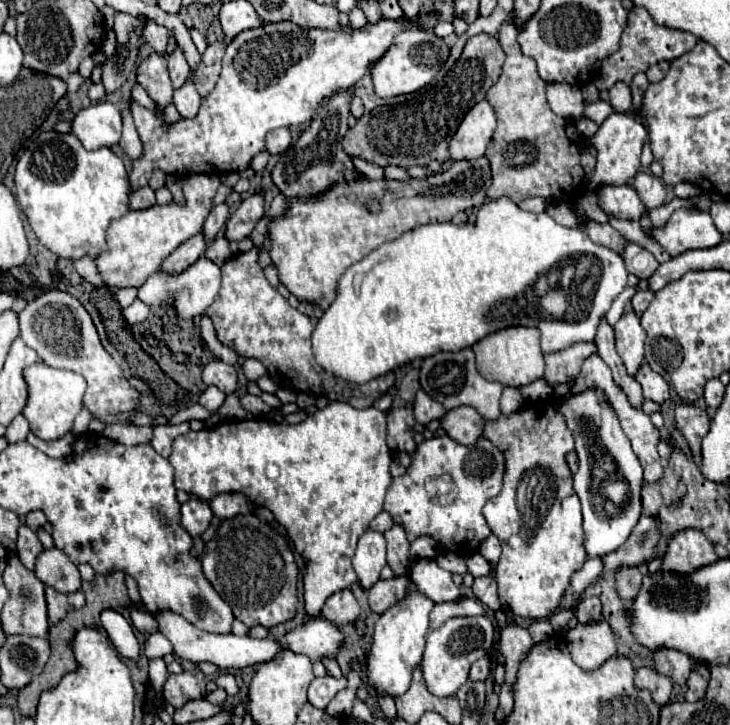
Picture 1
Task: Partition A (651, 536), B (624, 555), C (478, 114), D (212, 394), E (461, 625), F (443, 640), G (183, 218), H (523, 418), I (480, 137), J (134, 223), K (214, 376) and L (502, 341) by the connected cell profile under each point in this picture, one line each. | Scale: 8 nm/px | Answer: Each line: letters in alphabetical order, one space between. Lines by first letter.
A B
C I
D
E F
G J
H
K
L

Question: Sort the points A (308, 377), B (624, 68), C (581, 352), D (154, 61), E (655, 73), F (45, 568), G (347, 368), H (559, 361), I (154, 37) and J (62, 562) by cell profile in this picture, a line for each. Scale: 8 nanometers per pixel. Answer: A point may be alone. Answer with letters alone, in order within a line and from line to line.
A
B
C H
D
E
F J
G
I

